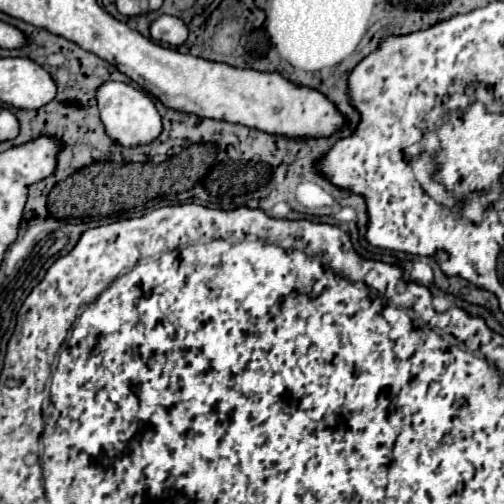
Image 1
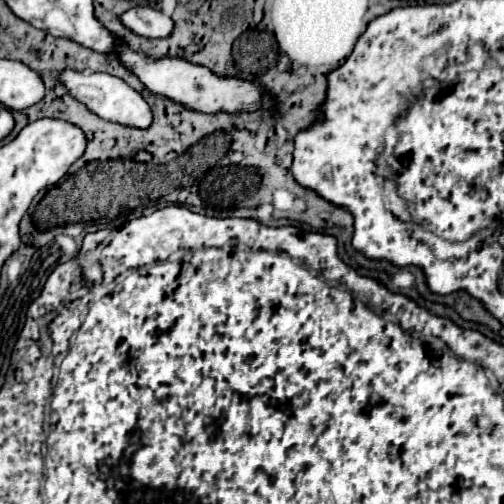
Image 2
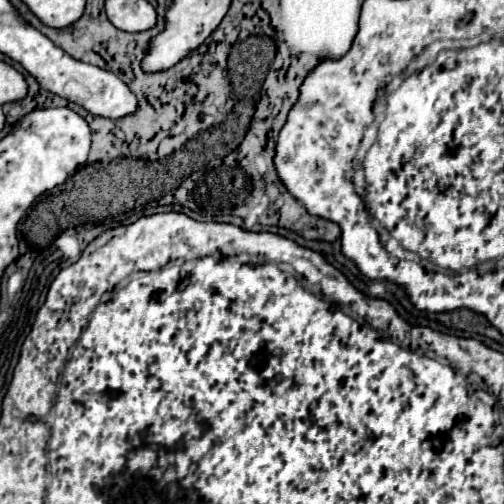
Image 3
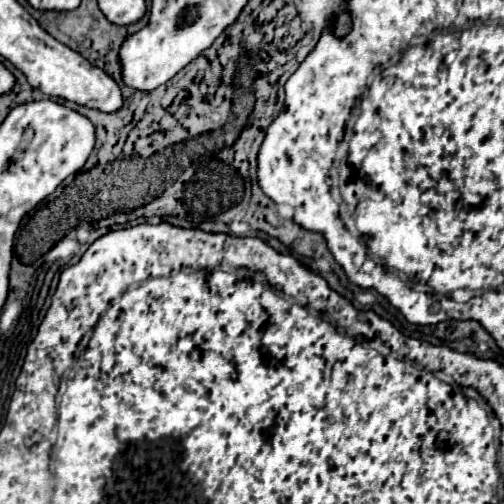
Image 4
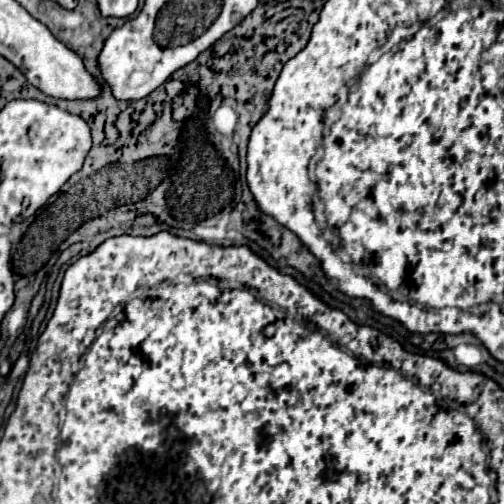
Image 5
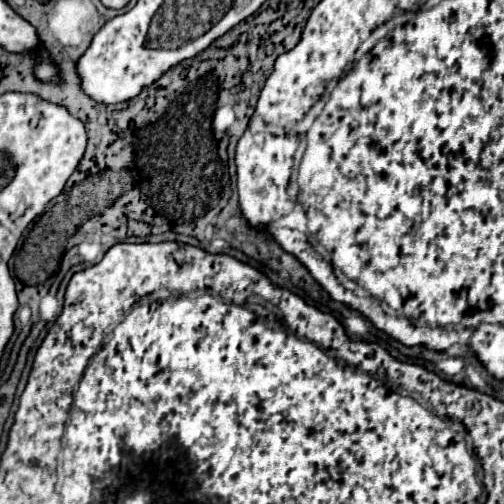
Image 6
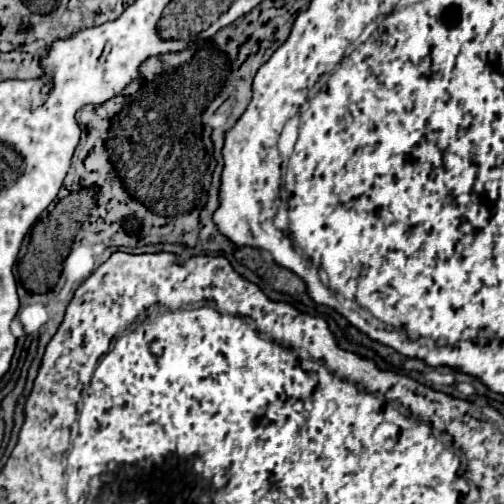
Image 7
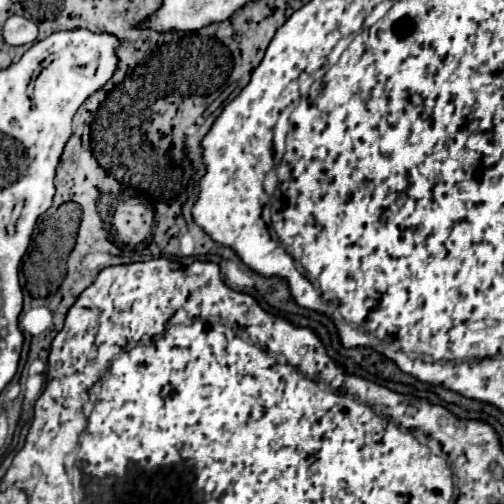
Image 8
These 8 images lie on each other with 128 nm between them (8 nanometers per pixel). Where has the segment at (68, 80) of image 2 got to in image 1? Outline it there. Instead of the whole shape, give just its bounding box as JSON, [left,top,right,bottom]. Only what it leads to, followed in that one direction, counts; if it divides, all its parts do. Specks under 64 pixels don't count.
[96,82,162,148]

